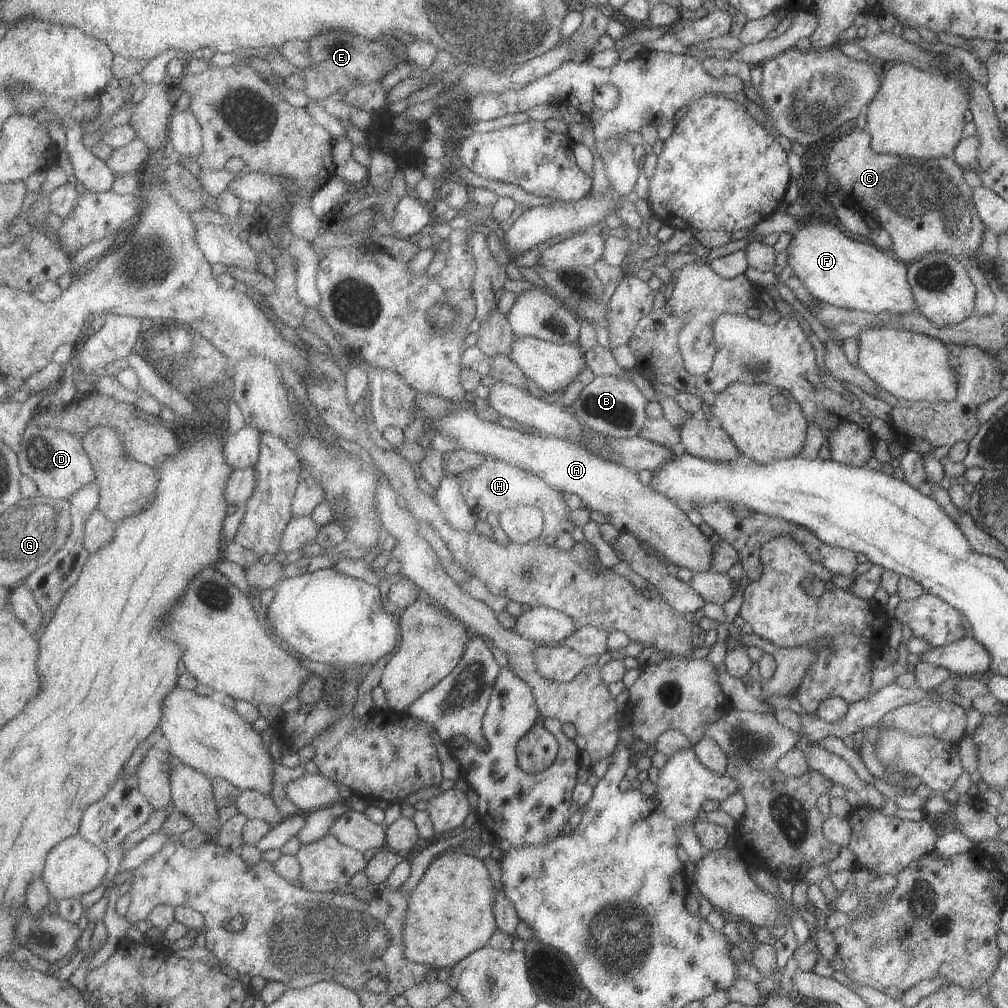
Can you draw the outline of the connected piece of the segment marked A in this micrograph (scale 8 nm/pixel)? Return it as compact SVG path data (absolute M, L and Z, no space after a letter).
M471 408L450 412L446 418L426 418L426 424L434 424L438 432L446 432L446 436L458 440L468 453L478 452L492 459L512 462L538 473L557 489L578 494L582 506L608 516L609 522L619 532L631 532L640 542L652 546L672 564L689 568L694 573L710 571L714 548L711 540L688 519L685 508L652 490L650 485L642 484L639 473L628 470L626 466L592 454L570 440L526 434L521 430L500 426L492 422L492 418L480 416Z

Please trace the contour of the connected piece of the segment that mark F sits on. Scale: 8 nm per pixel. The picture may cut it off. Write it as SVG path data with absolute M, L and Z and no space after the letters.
M812 215L804 219L804 224L796 234L792 234L788 252L788 266L794 270L794 274L802 280L804 288L816 298L826 304L834 305L858 312L870 312L880 314L889 312L895 314L910 314L912 310L918 310L914 295L907 279L907 265L899 261L892 251L881 249L874 243L865 243L852 240L842 232L835 224L825 216Z

